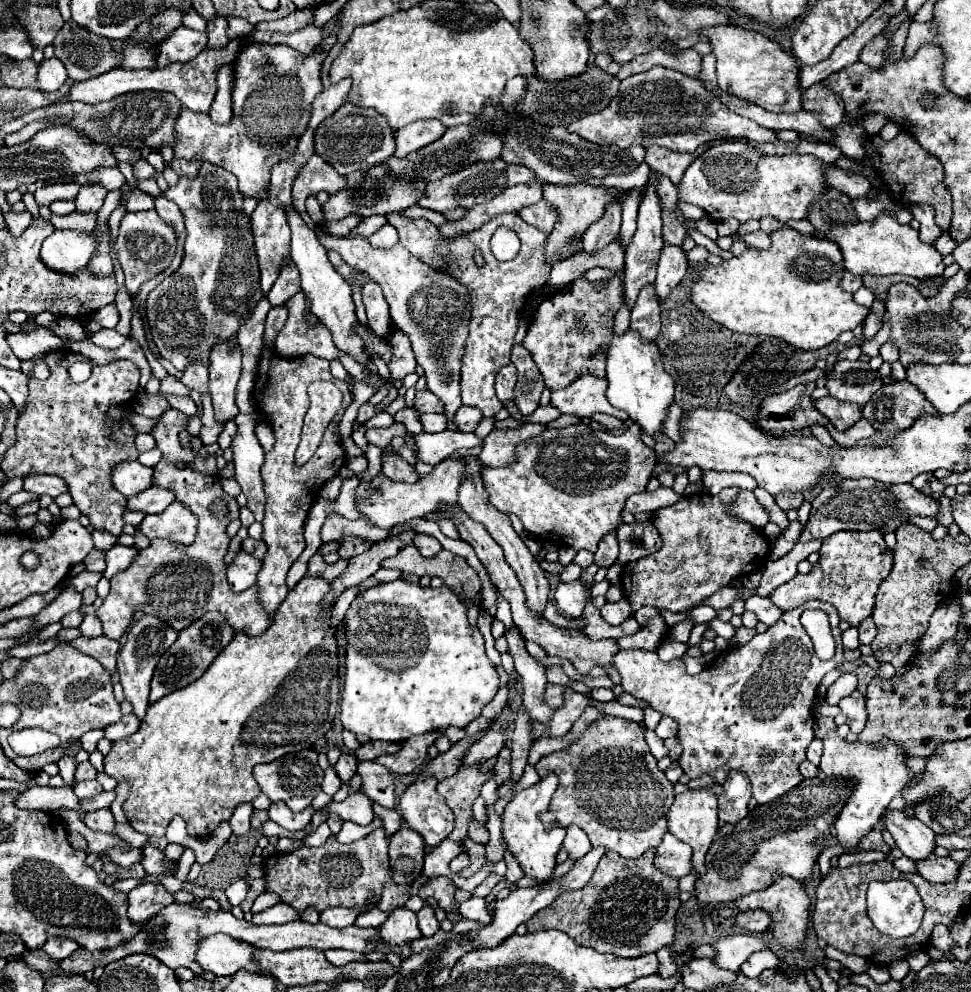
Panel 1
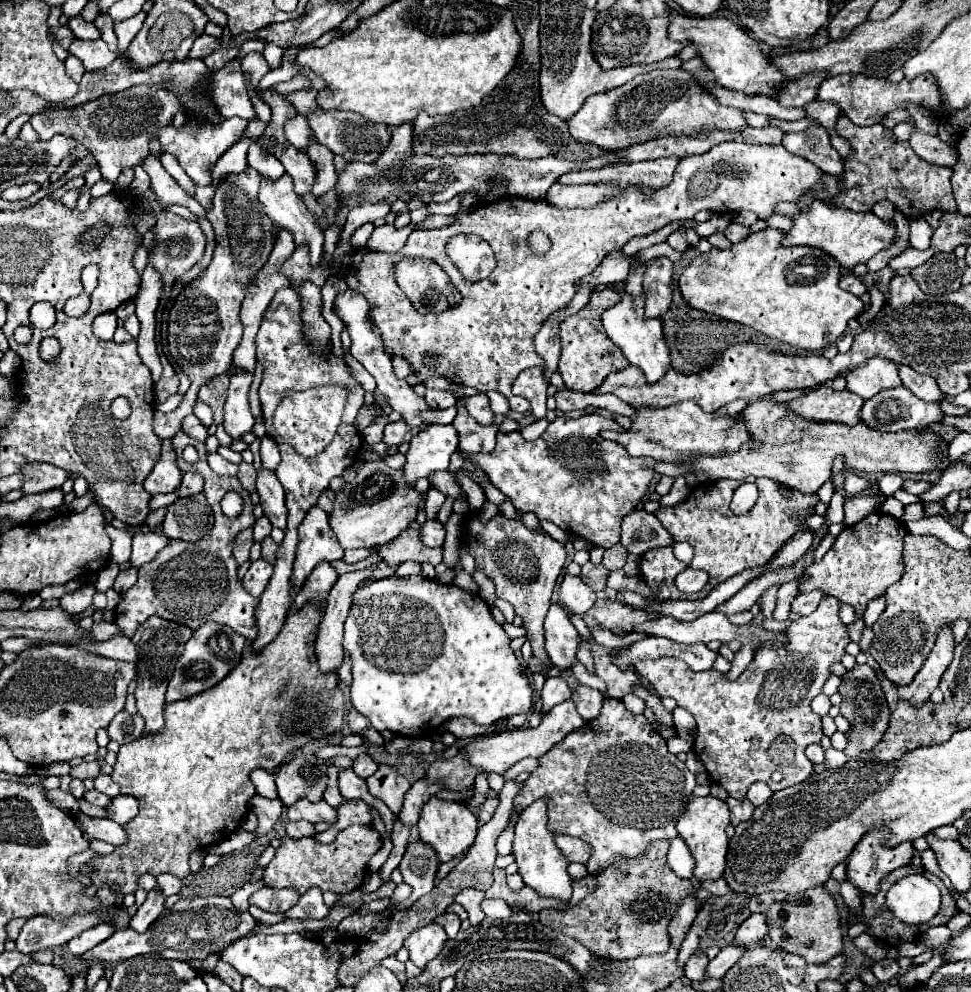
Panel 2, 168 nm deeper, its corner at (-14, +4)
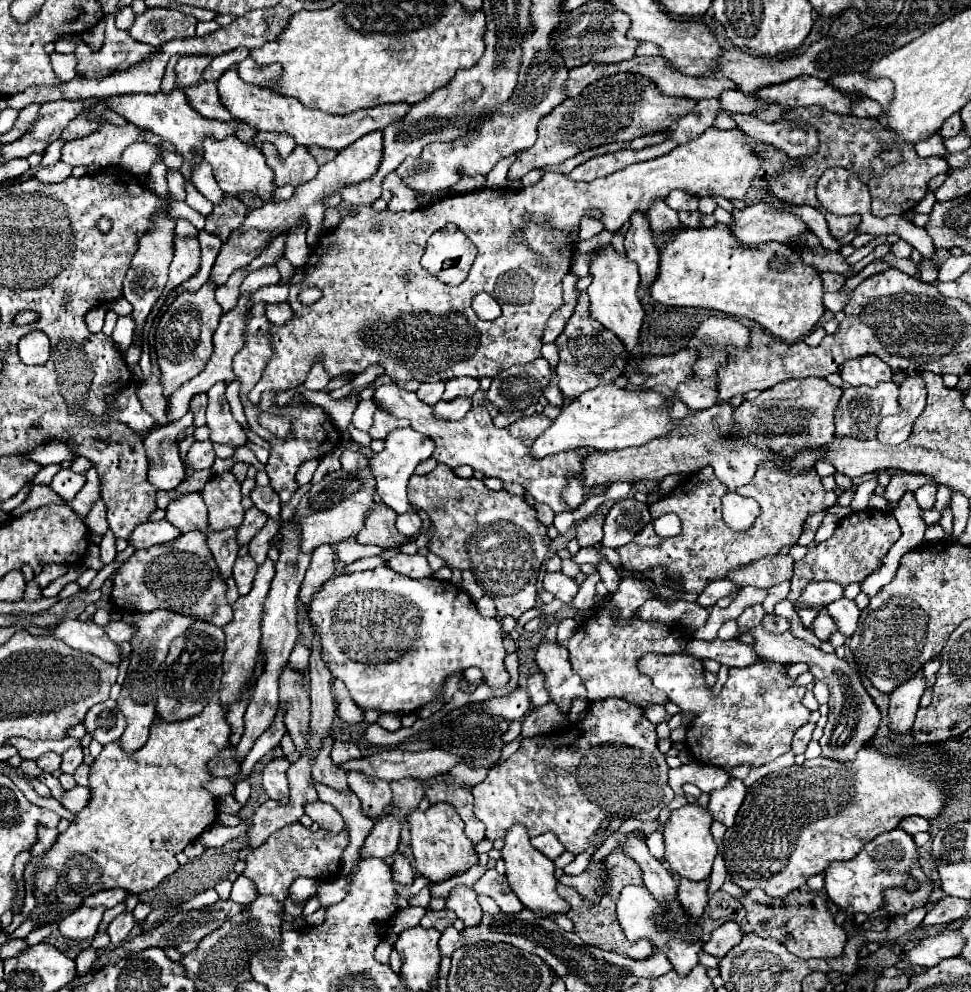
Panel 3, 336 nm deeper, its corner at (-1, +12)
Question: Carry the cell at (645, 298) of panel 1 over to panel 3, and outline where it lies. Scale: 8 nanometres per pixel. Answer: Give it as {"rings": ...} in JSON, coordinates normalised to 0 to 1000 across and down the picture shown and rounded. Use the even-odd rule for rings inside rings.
{"rings":[[[650,217],[648,225],[650,227],[644,235],[644,253],[646,259],[658,267],[660,289],[668,291],[679,273],[679,253],[675,249],[666,217]]]}

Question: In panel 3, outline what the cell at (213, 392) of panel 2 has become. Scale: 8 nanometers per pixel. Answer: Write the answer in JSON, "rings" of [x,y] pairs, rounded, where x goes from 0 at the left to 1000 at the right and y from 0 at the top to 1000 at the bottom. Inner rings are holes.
{"rings":[[[205,396],[197,402],[197,416],[199,416],[199,430],[207,430],[211,428],[211,406],[213,406],[213,398]]]}

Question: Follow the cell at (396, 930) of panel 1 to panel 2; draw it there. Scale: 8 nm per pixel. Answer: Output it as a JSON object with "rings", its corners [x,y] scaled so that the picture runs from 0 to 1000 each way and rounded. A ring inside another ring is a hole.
{"rings":[[[443,928],[441,932],[422,941],[422,945],[416,949],[416,955],[422,959],[422,969],[428,975],[437,977],[439,971],[453,961],[459,947],[461,945],[459,945],[457,936],[451,930]]]}

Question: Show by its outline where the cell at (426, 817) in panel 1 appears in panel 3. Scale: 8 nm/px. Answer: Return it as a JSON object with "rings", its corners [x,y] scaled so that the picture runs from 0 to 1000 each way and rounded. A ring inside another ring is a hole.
{"rings":[[[450,809],[442,814],[438,820],[436,818],[425,818],[421,822],[421,834],[423,834],[423,858],[427,866],[427,878],[444,890],[454,890],[460,888],[469,882],[479,880],[483,874],[491,872],[491,860],[487,848],[479,842],[475,824],[462,809]]]}

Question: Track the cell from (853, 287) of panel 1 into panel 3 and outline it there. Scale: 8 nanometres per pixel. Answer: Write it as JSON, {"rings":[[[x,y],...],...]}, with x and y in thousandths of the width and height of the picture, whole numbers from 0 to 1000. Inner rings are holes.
{"rings":[[[846,275],[846,281],[848,281],[850,293],[866,293],[872,279],[864,277],[864,275]]]}

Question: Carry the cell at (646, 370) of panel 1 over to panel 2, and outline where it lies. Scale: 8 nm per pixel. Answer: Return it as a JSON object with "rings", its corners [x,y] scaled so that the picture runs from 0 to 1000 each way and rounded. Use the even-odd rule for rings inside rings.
{"rings":[[[643,285],[634,287],[634,291],[636,291],[636,295],[641,299],[639,305],[628,309],[620,318],[622,332],[624,332],[626,340],[628,340],[628,344],[641,352],[647,366],[657,370],[663,376],[667,386],[676,386],[678,382],[682,382],[686,378],[686,374],[692,372],[690,354],[686,350],[684,336],[682,336],[682,324],[680,322],[665,322],[663,320],[663,299],[649,299],[649,297],[643,295],[641,289],[643,289]]]}

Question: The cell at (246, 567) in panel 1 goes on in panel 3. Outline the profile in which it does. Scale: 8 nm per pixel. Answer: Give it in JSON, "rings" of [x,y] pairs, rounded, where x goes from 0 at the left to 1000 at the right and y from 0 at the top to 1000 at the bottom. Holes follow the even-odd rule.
{"rings":[[[258,559],[244,561],[244,566],[240,570],[240,584],[242,584],[244,592],[246,592],[246,600],[252,600],[252,598],[258,596],[263,578],[265,578],[265,568],[261,566]]]}

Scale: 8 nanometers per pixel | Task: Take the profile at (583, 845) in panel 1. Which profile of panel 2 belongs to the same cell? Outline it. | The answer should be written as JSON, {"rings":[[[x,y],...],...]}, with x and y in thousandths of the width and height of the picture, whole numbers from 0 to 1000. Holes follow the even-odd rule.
{"rings":[[[573,842],[573,852],[585,864],[585,868],[604,870],[604,866],[608,866],[608,852],[601,846],[587,842]]]}

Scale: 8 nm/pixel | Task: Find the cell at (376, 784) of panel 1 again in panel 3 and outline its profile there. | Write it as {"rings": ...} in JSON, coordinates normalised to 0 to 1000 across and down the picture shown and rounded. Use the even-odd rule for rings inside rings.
{"rings":[[[359,779],[359,793],[372,807],[374,822],[390,828],[396,822],[396,814],[403,809],[403,793],[399,787],[378,785],[370,779]]]}

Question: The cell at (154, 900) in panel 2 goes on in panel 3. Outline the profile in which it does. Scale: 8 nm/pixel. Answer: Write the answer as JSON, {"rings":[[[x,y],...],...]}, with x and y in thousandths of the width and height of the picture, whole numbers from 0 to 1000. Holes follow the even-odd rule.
{"rings":[[[125,920],[123,924],[118,924],[114,930],[112,930],[112,945],[114,945],[114,951],[125,951],[133,939],[137,936],[139,928],[137,928],[137,920]]]}

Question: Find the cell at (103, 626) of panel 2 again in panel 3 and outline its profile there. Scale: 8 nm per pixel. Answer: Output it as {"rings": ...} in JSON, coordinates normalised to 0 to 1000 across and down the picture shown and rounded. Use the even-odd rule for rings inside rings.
{"rings":[[[114,626],[110,632],[108,632],[110,640],[114,646],[118,648],[127,648],[127,646],[135,646],[135,642],[141,638],[139,630],[135,628],[129,628],[129,626]]]}

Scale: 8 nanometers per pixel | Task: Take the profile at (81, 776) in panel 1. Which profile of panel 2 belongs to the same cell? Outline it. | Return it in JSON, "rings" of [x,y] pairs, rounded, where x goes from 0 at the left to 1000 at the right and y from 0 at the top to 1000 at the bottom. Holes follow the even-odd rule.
{"rings":[[[84,769],[84,771],[80,771],[80,773],[74,773],[74,777],[72,777],[72,781],[74,783],[80,783],[80,785],[99,785],[101,783],[101,779],[103,779],[103,775],[105,775],[105,771],[103,769]]]}

